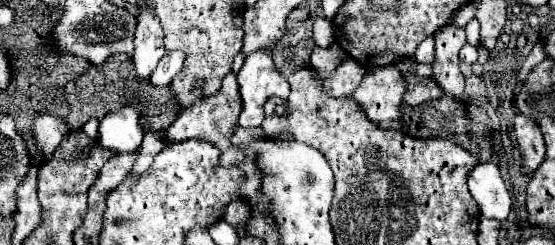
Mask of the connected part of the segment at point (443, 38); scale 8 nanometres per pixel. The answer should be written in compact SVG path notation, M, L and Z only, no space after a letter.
M448 25L436 32L434 39L436 55L430 67L434 71L436 83L440 83L444 93L460 95L464 91L464 75L458 67L458 51L466 43L466 33L464 29Z

